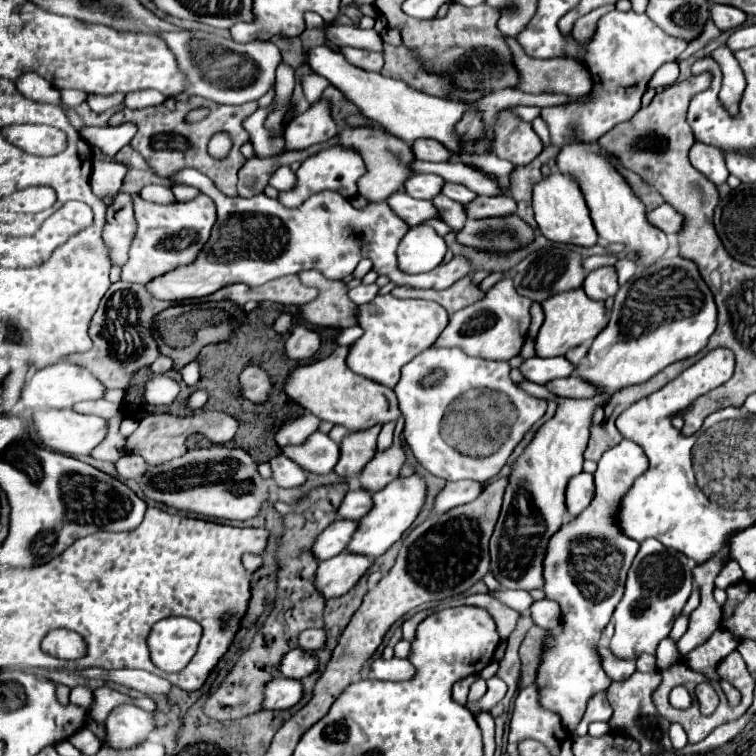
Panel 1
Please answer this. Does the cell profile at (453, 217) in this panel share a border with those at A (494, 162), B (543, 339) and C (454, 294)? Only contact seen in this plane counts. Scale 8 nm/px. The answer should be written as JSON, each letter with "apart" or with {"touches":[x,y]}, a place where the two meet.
{"A":"apart","B":"apart","C":"apart"}

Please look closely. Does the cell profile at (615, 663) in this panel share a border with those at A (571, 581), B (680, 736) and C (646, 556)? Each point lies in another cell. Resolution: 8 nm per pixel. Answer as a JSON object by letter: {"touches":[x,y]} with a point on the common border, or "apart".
{"A":{"touches":[605,670]},"B":"apart","C":{"touches":[620,655]}}

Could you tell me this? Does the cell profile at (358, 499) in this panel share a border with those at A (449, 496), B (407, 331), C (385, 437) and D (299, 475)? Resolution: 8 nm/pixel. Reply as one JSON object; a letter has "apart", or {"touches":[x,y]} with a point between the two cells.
{"A":"apart","B":"apart","C":"apart","D":"apart"}

